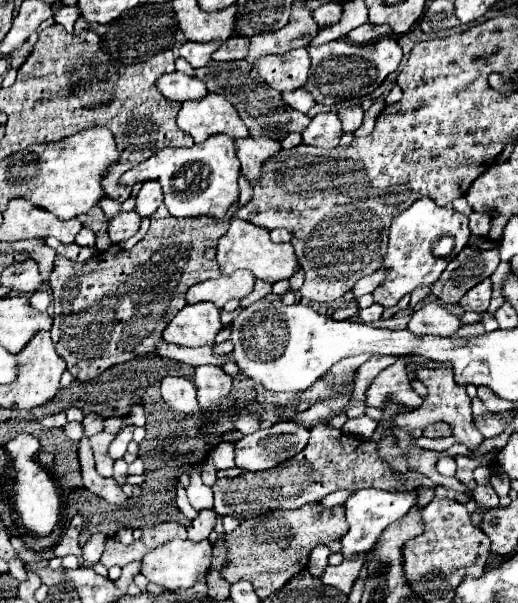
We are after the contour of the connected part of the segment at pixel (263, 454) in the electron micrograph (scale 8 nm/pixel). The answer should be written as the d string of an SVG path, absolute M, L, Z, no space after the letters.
M276 422L272 428L244 436L236 442L236 466L248 472L268 470L290 460L308 442L308 428L292 422Z

